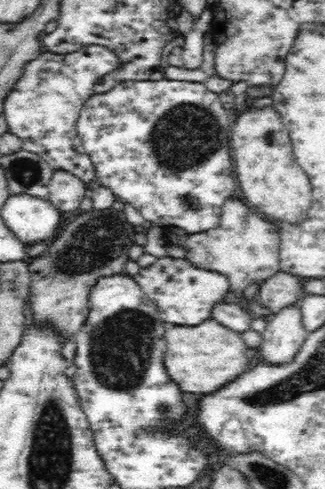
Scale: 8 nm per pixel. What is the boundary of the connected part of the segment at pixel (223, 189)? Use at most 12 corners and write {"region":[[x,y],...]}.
{"region":[[127,80],[77,120],[93,180],[187,233],[238,195],[200,82]]}

